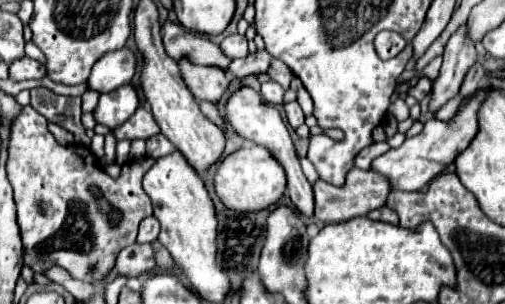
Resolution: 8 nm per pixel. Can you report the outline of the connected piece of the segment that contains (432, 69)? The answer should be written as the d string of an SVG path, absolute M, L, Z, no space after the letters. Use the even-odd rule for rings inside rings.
M435 57L425 69L421 69L417 73L417 77L427 77L431 81L435 81L435 75L439 75L439 67L441 67L441 57Z

